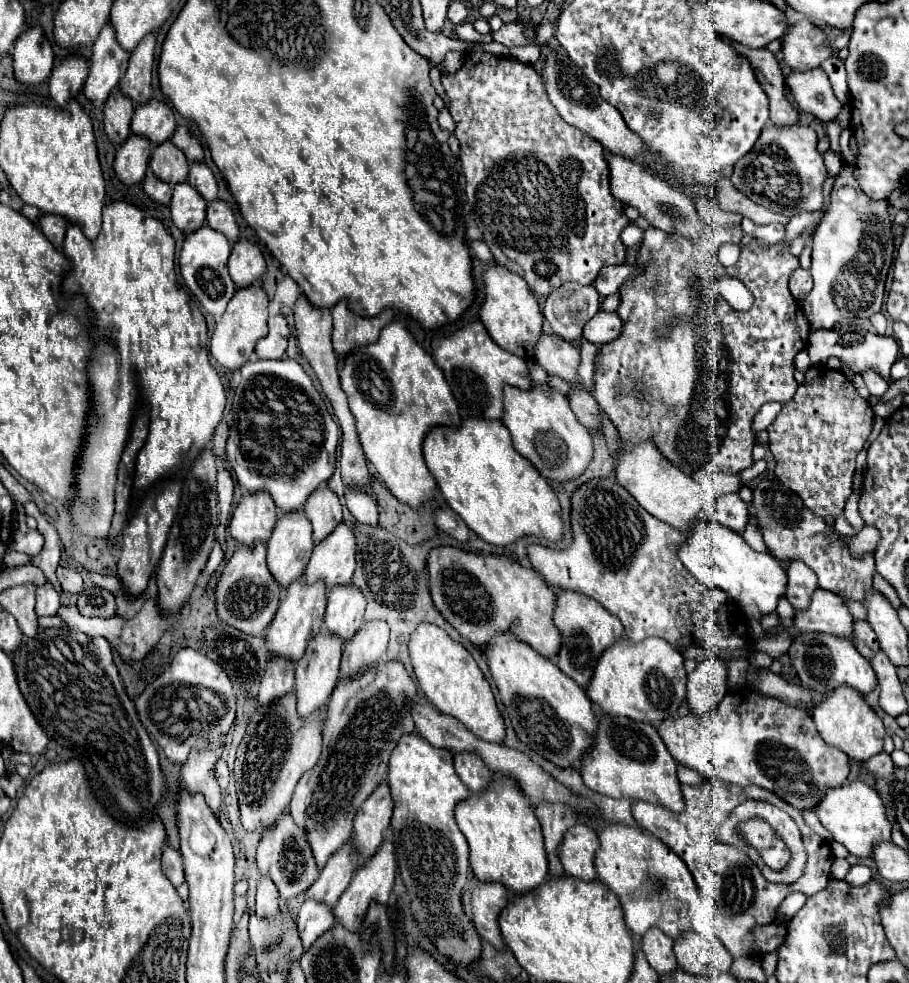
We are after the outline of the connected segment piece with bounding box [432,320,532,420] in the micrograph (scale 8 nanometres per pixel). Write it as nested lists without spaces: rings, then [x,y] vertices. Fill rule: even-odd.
[[[470,320],[456,332],[436,338],[432,342],[432,356],[436,364],[442,368],[462,416],[498,420],[502,416],[502,386],[510,384],[520,386],[524,390],[532,386],[526,360],[500,348],[488,336],[480,320]]]

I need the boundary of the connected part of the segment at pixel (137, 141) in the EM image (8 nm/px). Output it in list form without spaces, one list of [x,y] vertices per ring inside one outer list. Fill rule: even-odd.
[[[130,136],[118,148],[114,160],[114,172],[124,186],[134,186],[144,180],[152,148],[154,148],[152,142],[140,136]]]

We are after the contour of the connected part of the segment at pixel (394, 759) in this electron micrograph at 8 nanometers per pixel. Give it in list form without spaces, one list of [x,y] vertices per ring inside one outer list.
[[[418,732],[404,734],[388,762],[388,786],[396,802],[392,814],[396,862],[408,888],[412,914],[440,952],[462,964],[476,962],[480,938],[460,904],[470,866],[468,842],[454,822],[454,806],[470,792],[454,772],[452,752],[432,746]]]

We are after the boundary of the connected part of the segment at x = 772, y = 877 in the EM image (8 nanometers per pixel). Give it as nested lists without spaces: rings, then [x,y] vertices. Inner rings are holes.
[[[744,802],[740,804],[730,816],[728,820],[724,822],[724,826],[720,828],[728,828],[728,830],[736,830],[740,822],[746,822],[746,820],[752,820],[752,818],[760,818],[764,822],[768,822],[776,836],[790,848],[791,860],[788,863],[788,870],[784,872],[774,872],[774,870],[768,870],[768,866],[764,866],[760,854],[756,852],[756,848],[750,846],[750,852],[752,852],[752,858],[754,862],[760,860],[760,870],[764,874],[766,880],[770,882],[782,882],[782,884],[794,884],[798,880],[798,872],[804,872],[804,860],[806,860],[806,854],[804,854],[804,846],[802,846],[802,840],[800,840],[800,832],[796,822],[786,814],[782,812],[780,808],[772,806],[772,804],[766,804],[766,802]]]

